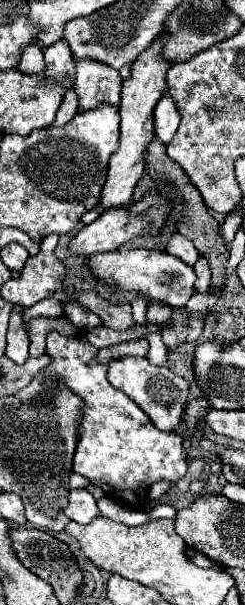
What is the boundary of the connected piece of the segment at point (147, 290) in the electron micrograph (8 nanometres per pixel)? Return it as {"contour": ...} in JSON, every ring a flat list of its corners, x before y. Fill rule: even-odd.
{"contour":[[134,249,134,251,112,251,112,253,98,253,88,257,88,263,94,263,94,277,104,279,110,285,118,285,122,291,140,293,150,299,166,301,168,305,184,307,186,301,196,293,194,269,186,265,182,259,176,259,164,251,148,251,148,249]]}

